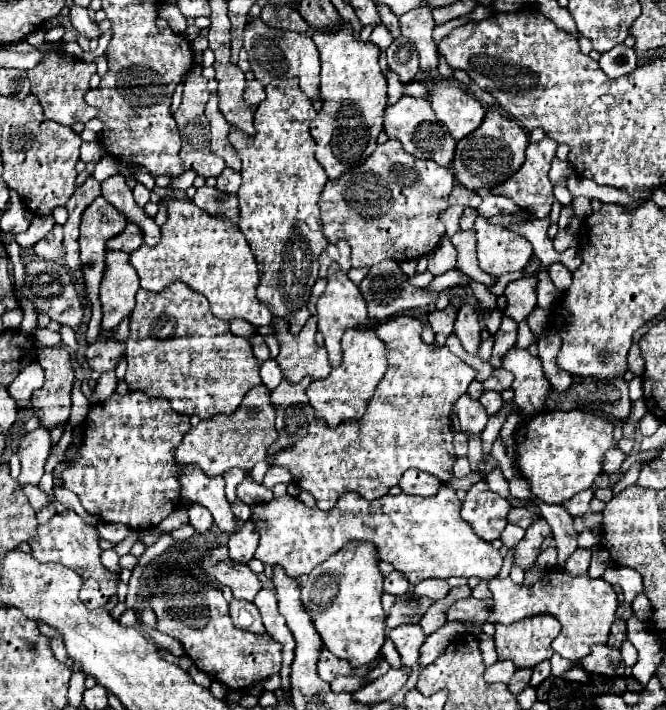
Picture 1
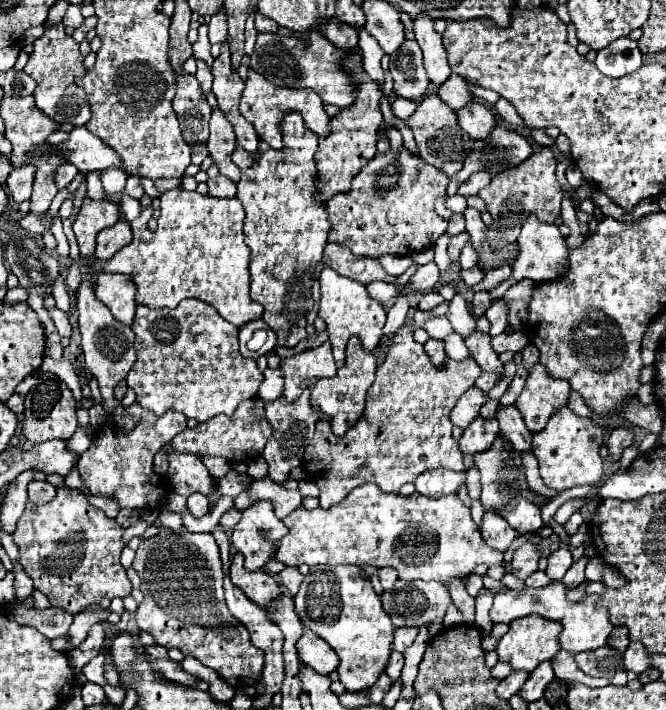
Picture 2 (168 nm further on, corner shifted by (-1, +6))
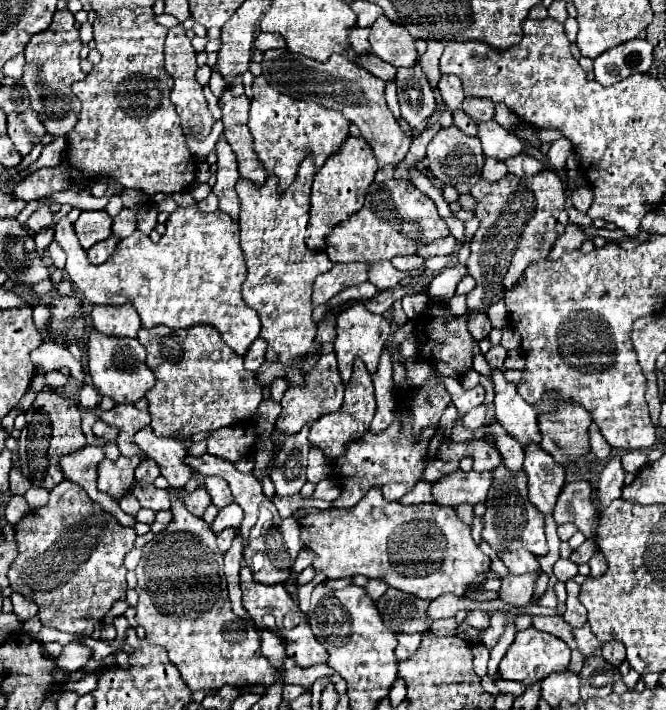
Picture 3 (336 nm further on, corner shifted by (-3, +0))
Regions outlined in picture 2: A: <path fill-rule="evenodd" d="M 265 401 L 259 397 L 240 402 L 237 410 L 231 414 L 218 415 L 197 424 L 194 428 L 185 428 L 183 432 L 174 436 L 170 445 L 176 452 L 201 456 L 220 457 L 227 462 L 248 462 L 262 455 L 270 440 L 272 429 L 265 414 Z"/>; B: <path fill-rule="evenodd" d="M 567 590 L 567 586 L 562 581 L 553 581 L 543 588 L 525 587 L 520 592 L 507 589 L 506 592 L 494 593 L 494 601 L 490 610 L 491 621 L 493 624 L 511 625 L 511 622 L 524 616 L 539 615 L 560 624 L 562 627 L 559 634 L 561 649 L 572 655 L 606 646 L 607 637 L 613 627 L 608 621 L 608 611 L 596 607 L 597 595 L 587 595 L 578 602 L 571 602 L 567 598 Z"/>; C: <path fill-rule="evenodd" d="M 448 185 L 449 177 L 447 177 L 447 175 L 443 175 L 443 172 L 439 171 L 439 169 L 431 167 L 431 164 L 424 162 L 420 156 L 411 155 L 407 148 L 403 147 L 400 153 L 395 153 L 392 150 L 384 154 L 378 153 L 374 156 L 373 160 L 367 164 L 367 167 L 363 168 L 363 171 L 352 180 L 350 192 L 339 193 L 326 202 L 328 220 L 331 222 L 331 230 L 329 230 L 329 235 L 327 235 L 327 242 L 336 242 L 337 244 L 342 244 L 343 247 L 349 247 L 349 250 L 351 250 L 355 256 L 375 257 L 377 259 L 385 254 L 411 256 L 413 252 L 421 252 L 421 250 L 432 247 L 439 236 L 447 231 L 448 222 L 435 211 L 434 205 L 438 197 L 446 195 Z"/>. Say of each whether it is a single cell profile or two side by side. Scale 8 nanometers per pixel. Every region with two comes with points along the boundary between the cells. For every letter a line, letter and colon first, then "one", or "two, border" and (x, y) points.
A: one
B: one
C: one

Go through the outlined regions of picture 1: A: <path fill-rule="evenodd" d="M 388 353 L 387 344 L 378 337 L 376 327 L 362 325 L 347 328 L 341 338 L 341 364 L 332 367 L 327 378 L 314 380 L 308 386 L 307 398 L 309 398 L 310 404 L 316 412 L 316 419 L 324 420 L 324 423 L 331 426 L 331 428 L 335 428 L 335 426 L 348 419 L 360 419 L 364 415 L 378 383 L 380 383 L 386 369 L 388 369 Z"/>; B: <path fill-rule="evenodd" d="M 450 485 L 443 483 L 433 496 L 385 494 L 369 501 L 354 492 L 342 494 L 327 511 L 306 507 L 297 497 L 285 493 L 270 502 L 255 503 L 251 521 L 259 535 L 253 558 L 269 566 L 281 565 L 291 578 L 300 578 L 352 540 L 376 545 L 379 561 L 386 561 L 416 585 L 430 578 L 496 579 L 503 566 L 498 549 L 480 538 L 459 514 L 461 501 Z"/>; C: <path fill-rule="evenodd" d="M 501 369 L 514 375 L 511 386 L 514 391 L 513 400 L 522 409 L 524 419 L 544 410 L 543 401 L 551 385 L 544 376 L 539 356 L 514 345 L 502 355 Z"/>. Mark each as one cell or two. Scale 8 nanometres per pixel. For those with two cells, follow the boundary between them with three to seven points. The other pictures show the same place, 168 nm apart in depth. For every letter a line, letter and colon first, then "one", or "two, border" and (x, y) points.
A: one
B: one
C: one

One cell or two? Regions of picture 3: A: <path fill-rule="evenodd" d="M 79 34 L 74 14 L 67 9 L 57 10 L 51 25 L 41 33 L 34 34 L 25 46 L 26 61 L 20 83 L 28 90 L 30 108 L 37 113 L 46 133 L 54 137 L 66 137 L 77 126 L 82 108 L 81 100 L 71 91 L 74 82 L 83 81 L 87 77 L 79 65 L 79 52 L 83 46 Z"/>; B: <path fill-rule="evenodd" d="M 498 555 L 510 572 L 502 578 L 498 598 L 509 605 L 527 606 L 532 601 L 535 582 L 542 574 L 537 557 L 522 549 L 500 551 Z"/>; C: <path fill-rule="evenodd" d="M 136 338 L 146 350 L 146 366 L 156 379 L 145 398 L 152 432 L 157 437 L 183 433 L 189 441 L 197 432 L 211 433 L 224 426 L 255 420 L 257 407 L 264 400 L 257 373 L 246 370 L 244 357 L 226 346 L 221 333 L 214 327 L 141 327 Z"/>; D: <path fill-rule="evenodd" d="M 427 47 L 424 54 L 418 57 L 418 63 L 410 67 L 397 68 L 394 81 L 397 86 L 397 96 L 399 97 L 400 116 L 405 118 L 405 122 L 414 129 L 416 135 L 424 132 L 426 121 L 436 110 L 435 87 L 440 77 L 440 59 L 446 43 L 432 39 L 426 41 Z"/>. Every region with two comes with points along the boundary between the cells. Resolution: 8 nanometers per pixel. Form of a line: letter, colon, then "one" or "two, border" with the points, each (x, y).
A: one
B: two, border (539, 571), (520, 574), (509, 573)
C: one
D: two, border (418, 62), (424, 76), (434, 88)

